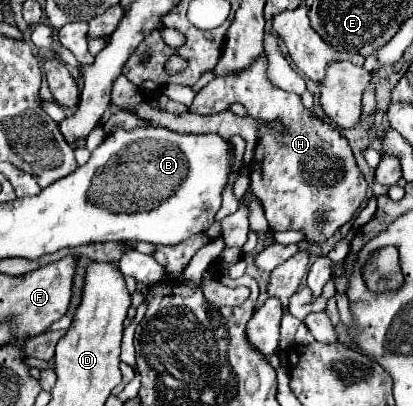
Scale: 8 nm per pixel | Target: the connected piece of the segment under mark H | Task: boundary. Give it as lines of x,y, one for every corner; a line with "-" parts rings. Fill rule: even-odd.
263,52
251,66
239,72
215,76
195,94
189,112
207,116
227,110
231,102
241,102
247,108
247,114
261,122
259,142
251,162
251,192
263,204
269,230
303,230
307,240
321,244
359,210
365,200
367,182
355,164
349,142
339,134
339,130
335,130
325,118
307,110
299,94
289,94
277,88
267,78
267,66
267,54
-
273,120
281,122
285,130
271,130
267,124

